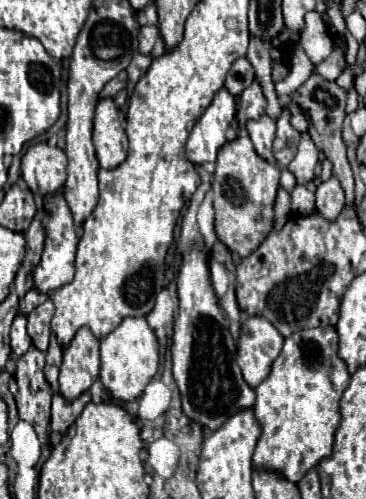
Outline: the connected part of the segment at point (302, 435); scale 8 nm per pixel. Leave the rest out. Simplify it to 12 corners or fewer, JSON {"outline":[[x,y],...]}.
{"outline":[[334,327],[292,333],[254,389],[254,469],[332,453],[350,383]]}

